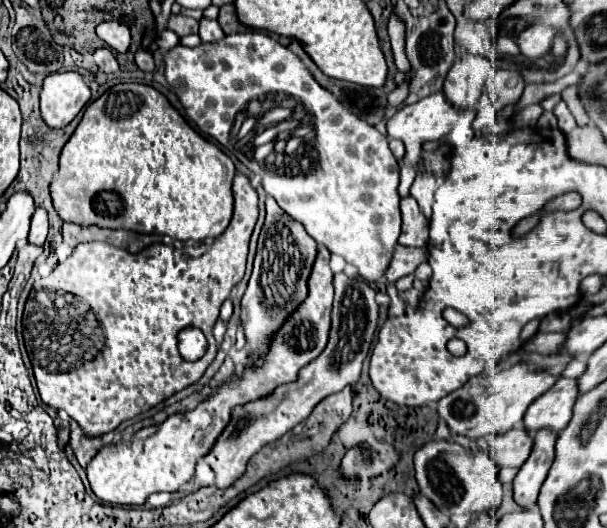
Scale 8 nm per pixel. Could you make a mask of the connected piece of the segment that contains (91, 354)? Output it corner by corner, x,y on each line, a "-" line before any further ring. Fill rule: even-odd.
236,174
232,192
234,210
232,222
214,244
180,246
152,244
138,254
130,254
122,248
106,242
78,244
74,254
58,264
48,278
34,282
26,300
22,324
24,346
30,356
38,394
50,408
62,408
72,420
76,420
88,438
98,438
112,432
124,420
130,420
156,404
164,402
172,394
198,382
210,362
216,356
216,340
212,328
218,320
222,302
230,296
230,290
242,280
246,268
248,242
258,220
258,194
250,186
244,174
-
182,328
200,328
208,340
208,352
196,360
186,362
178,354
176,336

